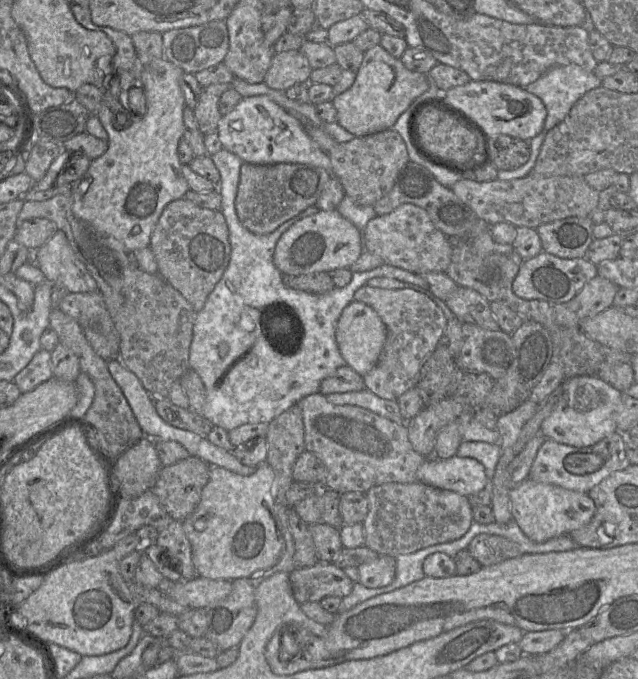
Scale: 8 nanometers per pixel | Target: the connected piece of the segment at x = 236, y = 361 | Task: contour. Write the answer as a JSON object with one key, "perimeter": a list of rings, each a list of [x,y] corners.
{"perimeter":[[[222,148],[219,152],[210,156],[213,160],[216,168],[220,173],[220,182],[218,184],[218,191],[221,195],[221,212],[225,217],[228,229],[229,229],[229,238],[230,238],[230,261],[225,269],[221,279],[216,284],[213,291],[207,297],[207,300],[203,306],[203,308],[197,312],[194,325],[193,325],[193,338],[190,345],[189,352],[189,367],[194,370],[202,379],[202,382],[205,386],[206,398],[205,403],[202,410],[202,416],[206,419],[210,426],[219,426],[225,429],[226,431],[231,431],[241,425],[249,424],[249,423],[267,423],[269,424],[274,418],[281,415],[283,412],[287,411],[290,407],[296,404],[300,399],[305,396],[308,396],[313,393],[319,392],[319,387],[323,379],[331,375],[337,368],[347,365],[345,360],[343,359],[337,342],[336,342],[336,327],[338,319],[343,311],[343,309],[353,300],[354,293],[362,286],[367,285],[367,282],[375,277],[386,277],[393,278],[402,282],[412,283],[419,285],[422,288],[429,289],[428,282],[426,279],[418,275],[416,273],[404,270],[399,267],[390,266],[383,264],[377,268],[374,268],[369,271],[363,272],[354,272],[352,274],[351,282],[342,287],[335,287],[329,292],[324,294],[311,294],[305,291],[296,290],[286,286],[283,282],[282,273],[275,266],[273,261],[273,254],[275,251],[276,244],[281,237],[281,235],[287,231],[293,224],[297,221],[316,214],[320,211],[317,206],[310,206],[295,217],[289,219],[280,225],[276,230],[269,234],[259,235],[254,234],[248,231],[239,221],[236,210],[235,210],[235,197],[238,189],[239,178],[240,178],[240,168],[243,161],[234,153]]]}

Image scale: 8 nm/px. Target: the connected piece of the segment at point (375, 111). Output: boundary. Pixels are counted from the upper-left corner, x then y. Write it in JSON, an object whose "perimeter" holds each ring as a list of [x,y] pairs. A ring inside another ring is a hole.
{"perimeter":[[[380,44],[364,52],[364,58],[353,85],[332,99],[337,110],[337,123],[356,137],[391,129],[399,116],[429,88],[427,74],[408,70],[400,59],[389,54]]]}

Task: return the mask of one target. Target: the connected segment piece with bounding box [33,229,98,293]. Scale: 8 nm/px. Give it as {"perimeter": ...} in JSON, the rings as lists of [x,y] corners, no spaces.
{"perimeter":[[[56,232],[35,252],[35,264],[47,281],[62,284],[70,293],[98,291],[95,279],[70,246],[65,233]]]}

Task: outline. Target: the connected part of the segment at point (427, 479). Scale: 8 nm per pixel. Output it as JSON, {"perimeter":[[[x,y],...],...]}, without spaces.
{"perimeter":[[[454,455],[447,459],[426,457],[416,472],[417,481],[471,496],[489,487],[485,467],[474,458]]]}

